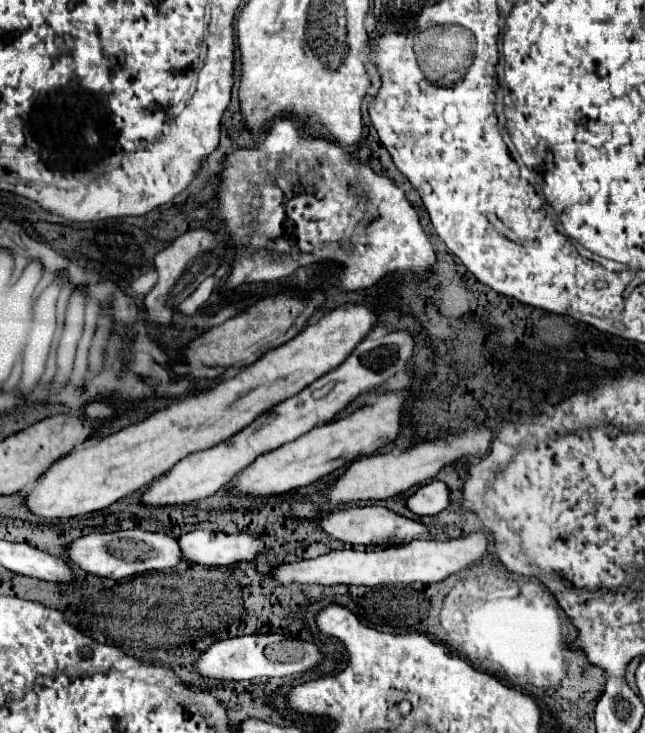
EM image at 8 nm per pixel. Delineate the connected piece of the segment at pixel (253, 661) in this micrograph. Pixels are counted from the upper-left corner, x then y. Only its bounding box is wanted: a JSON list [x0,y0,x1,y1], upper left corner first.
[192,635,322,681]

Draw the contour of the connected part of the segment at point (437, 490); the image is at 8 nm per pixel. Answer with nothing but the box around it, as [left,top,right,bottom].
[408,481,450,515]

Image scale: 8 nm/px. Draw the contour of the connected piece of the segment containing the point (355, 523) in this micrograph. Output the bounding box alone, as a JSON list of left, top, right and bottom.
[320,505,430,547]

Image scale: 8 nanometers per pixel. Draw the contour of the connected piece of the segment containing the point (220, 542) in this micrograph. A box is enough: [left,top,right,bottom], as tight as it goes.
[178,531,262,567]

